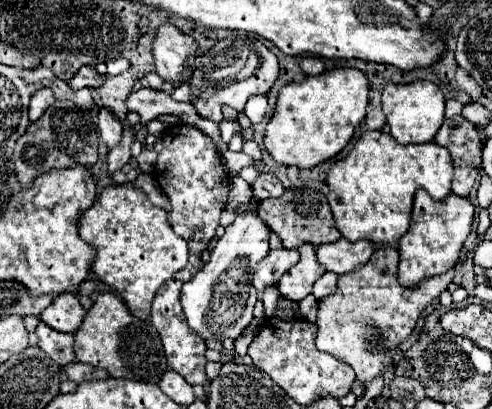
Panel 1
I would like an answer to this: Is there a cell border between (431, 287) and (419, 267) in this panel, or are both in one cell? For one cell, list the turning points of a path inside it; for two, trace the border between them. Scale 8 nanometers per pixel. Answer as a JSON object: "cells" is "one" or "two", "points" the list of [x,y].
{"cells":"two","points":[[398,247],[401,258],[398,266],[399,281],[400,284],[408,288],[415,288],[422,280],[430,276],[443,274],[454,267]]}

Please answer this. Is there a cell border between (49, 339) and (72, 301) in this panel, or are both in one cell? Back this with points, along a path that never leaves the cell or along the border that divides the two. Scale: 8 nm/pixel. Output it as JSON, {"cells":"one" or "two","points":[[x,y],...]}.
{"cells":"two","points":[[41,321],[44,322],[44,324],[50,326],[50,328],[57,330],[58,332],[65,332],[66,334],[74,335]]}

